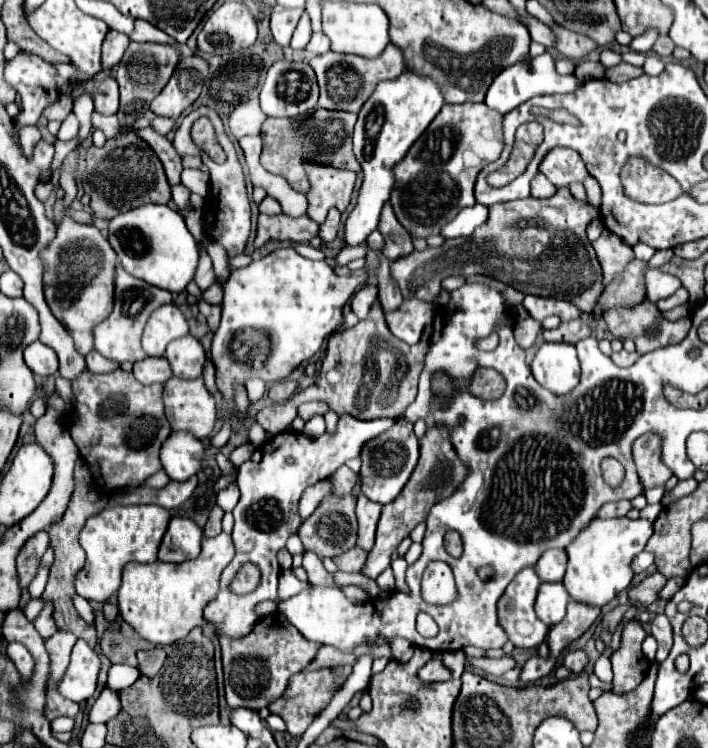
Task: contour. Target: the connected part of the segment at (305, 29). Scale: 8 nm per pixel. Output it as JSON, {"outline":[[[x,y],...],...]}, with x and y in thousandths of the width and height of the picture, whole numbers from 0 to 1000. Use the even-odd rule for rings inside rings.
{"outline":[[[429,17],[429,20],[424,23],[421,36],[418,36],[414,44],[410,63],[414,67],[422,67],[427,64],[425,61],[429,64],[435,59],[435,55],[438,55],[438,47],[441,47],[441,39],[438,39],[438,23],[435,23],[435,17]]]}

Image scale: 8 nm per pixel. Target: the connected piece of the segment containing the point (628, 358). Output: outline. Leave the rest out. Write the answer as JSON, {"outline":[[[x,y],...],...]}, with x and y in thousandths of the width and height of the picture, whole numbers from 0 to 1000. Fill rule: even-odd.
{"outline":[[[876,469],[876,472],[867,472],[867,475],[864,475],[864,480],[867,480],[867,485],[870,485],[870,488],[879,488],[879,491],[884,491],[884,488],[893,488],[893,485],[898,485],[898,483],[904,480],[904,472],[901,472],[901,469],[895,469],[895,472]]]}

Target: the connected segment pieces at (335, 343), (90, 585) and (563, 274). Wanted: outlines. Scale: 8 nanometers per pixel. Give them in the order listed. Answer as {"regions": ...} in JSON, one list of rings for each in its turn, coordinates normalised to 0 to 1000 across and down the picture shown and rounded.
{"regions":[[[[531,405],[517,429],[508,429],[503,437],[466,451],[446,512],[421,523],[404,539],[373,544],[373,549],[364,552],[364,566],[376,579],[393,582],[415,563],[418,544],[429,536],[460,536],[477,555],[492,552],[503,560],[565,557],[568,549],[588,533],[590,501],[596,491],[599,475],[573,475],[568,464],[548,464],[548,434],[537,432],[537,408]]],[[[161,675],[144,686],[130,689],[113,710],[113,729],[121,737],[121,755],[105,774],[107,793],[124,803],[150,803],[158,798],[169,785],[169,766],[178,753],[220,750],[220,739],[234,713],[237,697],[240,683],[220,675]]],[[[794,250],[785,255],[780,266],[754,266],[746,263],[740,269],[718,269],[718,271],[701,271],[692,277],[689,295],[675,303],[664,317],[653,320],[630,320],[621,330],[602,330],[599,336],[585,333],[582,338],[559,346],[554,352],[554,368],[559,368],[559,376],[565,378],[565,389],[571,397],[590,397],[599,402],[613,405],[621,394],[621,378],[624,373],[636,368],[689,368],[698,370],[715,381],[729,384],[737,392],[751,392],[760,397],[785,397],[799,400],[816,408],[825,418],[833,418],[847,400],[850,381],[850,357],[842,344],[839,330],[833,328],[828,317],[828,303],[836,293],[845,290],[845,279],[839,279],[831,271],[819,271],[808,263],[808,258]]]]}

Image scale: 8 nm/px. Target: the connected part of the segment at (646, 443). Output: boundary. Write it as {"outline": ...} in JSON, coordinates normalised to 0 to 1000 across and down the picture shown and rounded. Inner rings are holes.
{"outline":[[[910,579],[895,590],[893,606],[901,635],[912,654],[935,648],[949,638],[949,630],[935,619],[935,582]]]}

